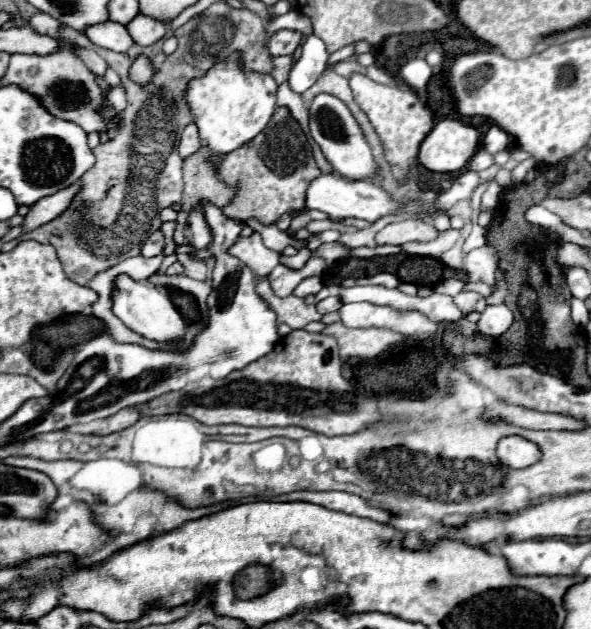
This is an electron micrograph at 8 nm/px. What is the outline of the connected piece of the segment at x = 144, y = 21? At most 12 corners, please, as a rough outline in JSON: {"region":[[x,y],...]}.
{"region":[[135,16],[125,28],[141,46],[165,36],[165,24]]}

